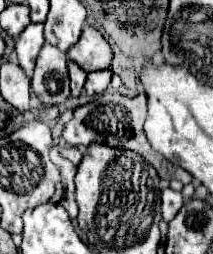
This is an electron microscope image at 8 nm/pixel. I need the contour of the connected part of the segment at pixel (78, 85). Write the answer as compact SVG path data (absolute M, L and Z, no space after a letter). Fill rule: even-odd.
M69 61L69 77L71 77L71 95L79 97L87 79L87 73L73 61Z

